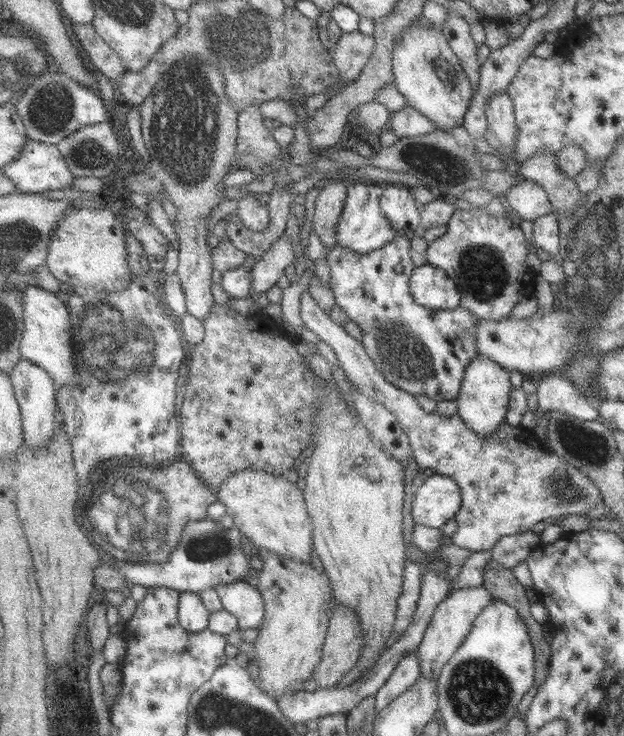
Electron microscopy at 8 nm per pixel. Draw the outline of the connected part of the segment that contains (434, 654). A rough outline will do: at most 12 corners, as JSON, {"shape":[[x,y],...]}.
{"shape":[[483,584],[453,591],[419,645],[422,676],[439,678],[495,601]]}

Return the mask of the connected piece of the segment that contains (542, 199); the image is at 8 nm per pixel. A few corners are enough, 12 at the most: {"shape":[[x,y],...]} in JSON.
{"shape":[[529,178],[509,190],[510,210],[531,222],[551,214],[549,193]]}

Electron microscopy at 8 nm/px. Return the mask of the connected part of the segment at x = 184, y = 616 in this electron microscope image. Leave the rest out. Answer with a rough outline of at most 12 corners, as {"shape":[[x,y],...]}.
{"shape":[[183,592],[180,623],[189,632],[207,633],[212,612],[199,593]]}

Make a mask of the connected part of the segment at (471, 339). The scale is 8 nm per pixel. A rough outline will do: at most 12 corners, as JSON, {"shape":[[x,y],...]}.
{"shape":[[409,236],[327,260],[337,304],[390,384],[460,396],[478,319],[416,301]]}

